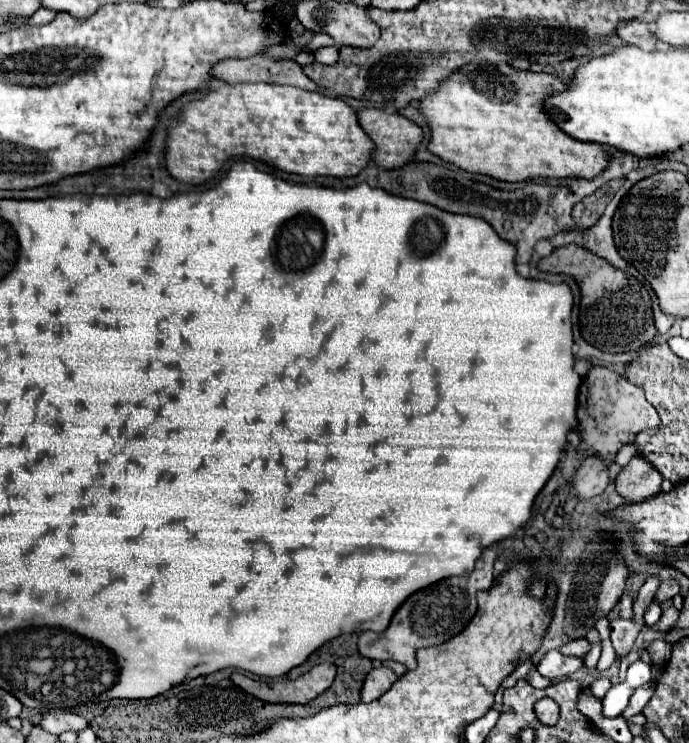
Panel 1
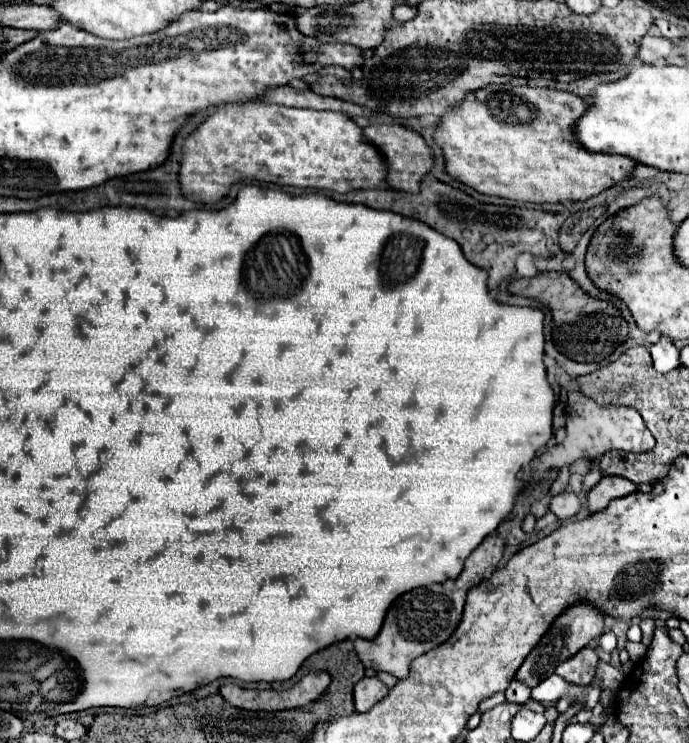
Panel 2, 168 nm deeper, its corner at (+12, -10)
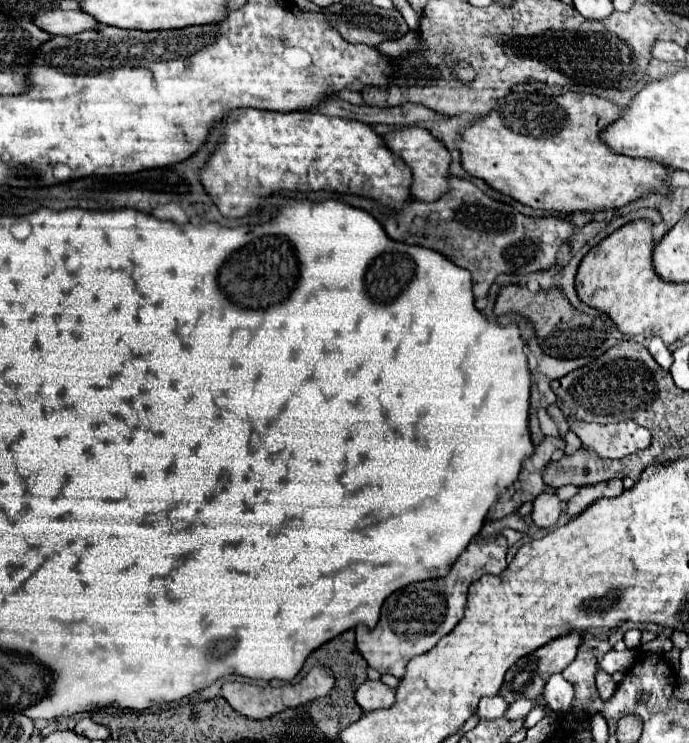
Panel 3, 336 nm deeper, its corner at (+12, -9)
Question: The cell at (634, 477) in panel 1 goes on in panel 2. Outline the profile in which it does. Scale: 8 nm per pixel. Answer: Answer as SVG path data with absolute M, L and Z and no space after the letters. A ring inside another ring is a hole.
M602 477L598 485L592 487L590 493L586 495L588 499L586 507L590 513L596 513L596 511L602 511L612 499L626 497L634 491L636 491L636 485L624 477Z

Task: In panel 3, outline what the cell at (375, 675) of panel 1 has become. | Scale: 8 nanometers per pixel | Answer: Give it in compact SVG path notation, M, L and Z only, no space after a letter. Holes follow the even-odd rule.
M366 680L356 690L356 702L360 704L364 712L372 712L378 708L390 708L394 704L394 690L382 682Z

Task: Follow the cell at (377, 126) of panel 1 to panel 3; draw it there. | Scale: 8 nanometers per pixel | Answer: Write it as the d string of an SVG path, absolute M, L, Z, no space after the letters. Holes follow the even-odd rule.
M408 126L402 130L392 130L392 132L384 134L382 138L384 138L384 144L388 146L388 150L394 152L396 156L400 156L412 170L412 186L410 186L412 198L422 200L422 202L434 202L436 198L440 198L440 194L444 194L444 190L448 190L446 180L448 180L450 154L428 130L418 128L418 126Z

